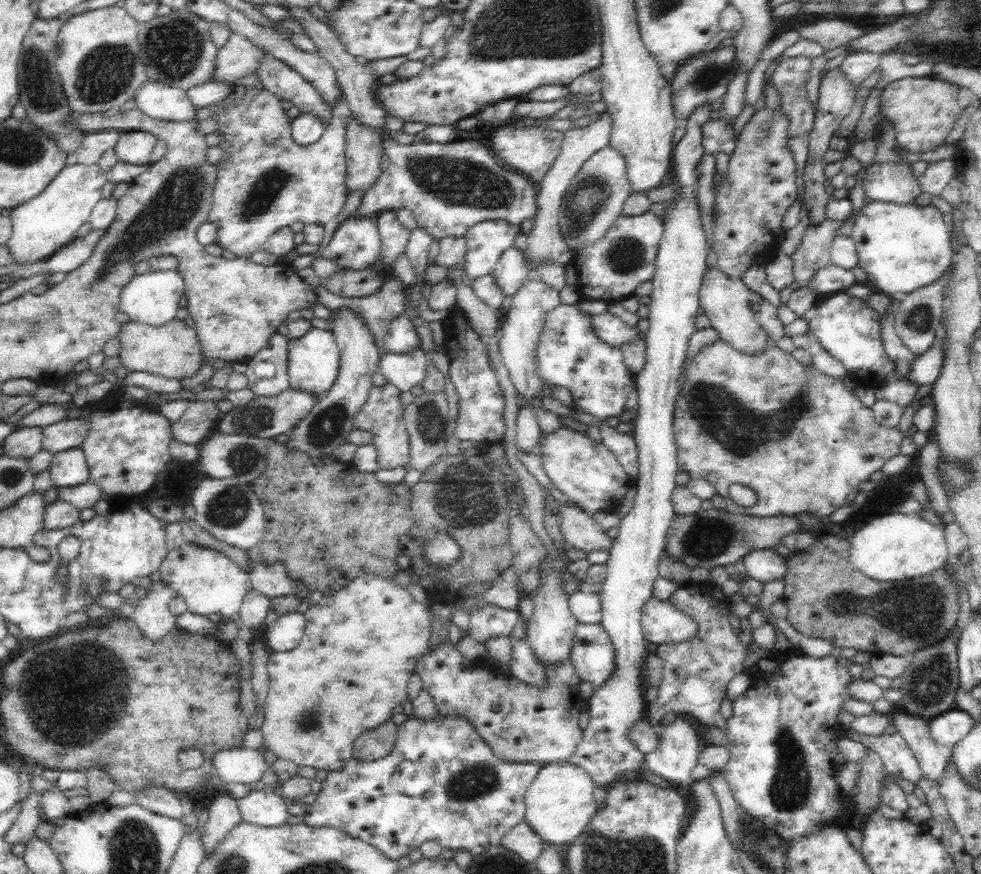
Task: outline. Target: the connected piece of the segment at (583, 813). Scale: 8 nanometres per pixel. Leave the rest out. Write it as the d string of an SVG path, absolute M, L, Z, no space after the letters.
M557 761L543 766L525 794L525 821L546 843L557 847L574 842L597 814L594 789L597 786L588 771L570 761Z

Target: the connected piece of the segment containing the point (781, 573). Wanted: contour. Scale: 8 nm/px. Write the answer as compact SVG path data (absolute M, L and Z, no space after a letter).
M774 549L750 552L743 560L745 574L762 584L781 580L788 573L787 560L788 558L783 558Z

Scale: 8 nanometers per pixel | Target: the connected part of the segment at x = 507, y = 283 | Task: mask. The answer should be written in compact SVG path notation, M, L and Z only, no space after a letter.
M514 244L506 248L494 265L492 274L496 284L508 298L531 276L525 251Z

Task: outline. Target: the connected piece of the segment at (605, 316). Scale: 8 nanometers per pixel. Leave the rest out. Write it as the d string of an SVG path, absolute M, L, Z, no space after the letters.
M608 312L594 315L592 325L599 339L612 347L618 348L622 344L634 344L636 340L644 339L644 334L638 331L637 326L629 326L618 316Z

